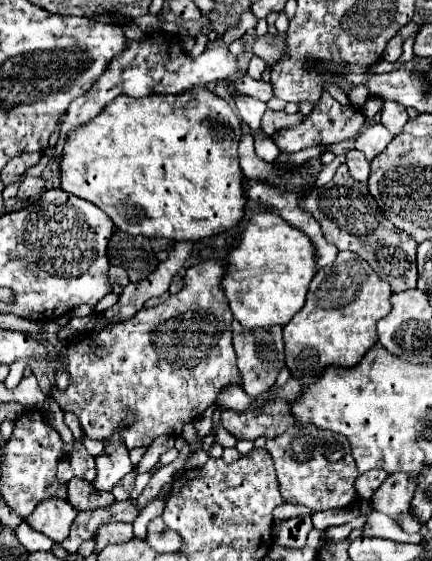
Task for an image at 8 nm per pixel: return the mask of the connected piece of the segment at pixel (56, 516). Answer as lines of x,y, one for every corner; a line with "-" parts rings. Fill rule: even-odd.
50,497
42,501
26,521
32,529
44,533
46,537
54,539
56,543
62,543
68,537
68,529
76,517
76,509
58,497

